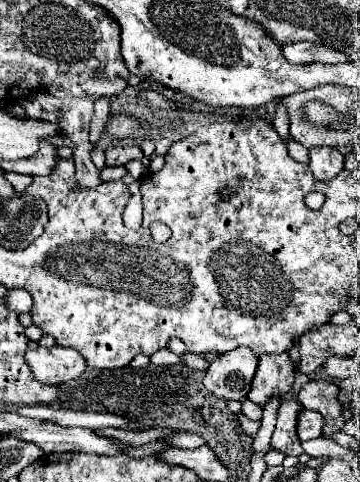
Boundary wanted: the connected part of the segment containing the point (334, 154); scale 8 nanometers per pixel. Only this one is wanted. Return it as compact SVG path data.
M314 146L308 150L308 166L318 180L332 180L340 170L344 156L338 152L338 148L330 146Z

